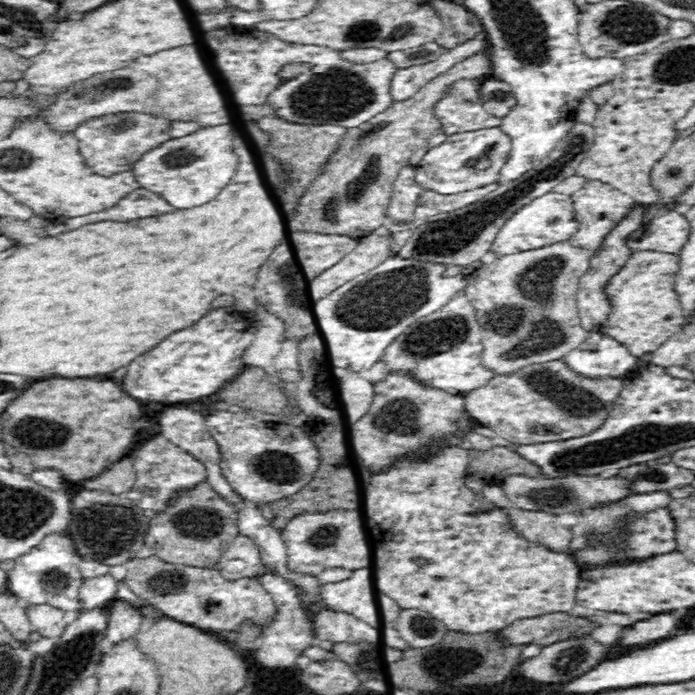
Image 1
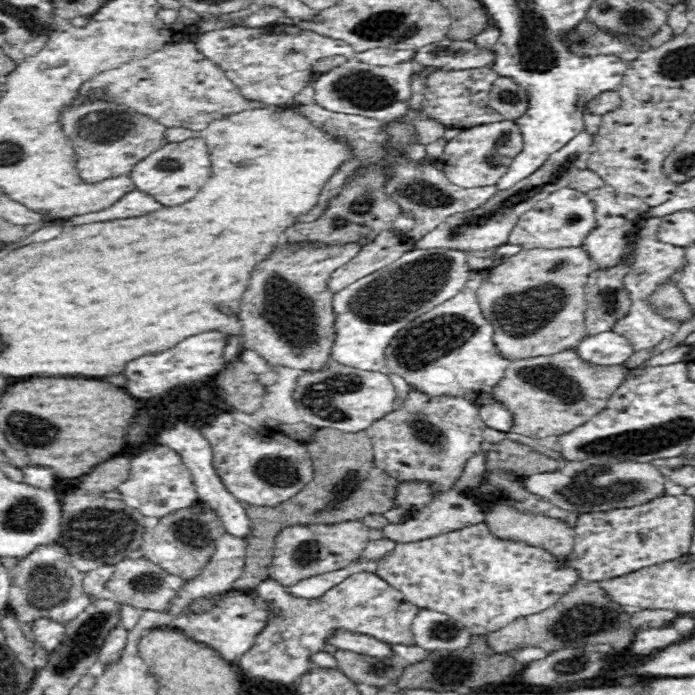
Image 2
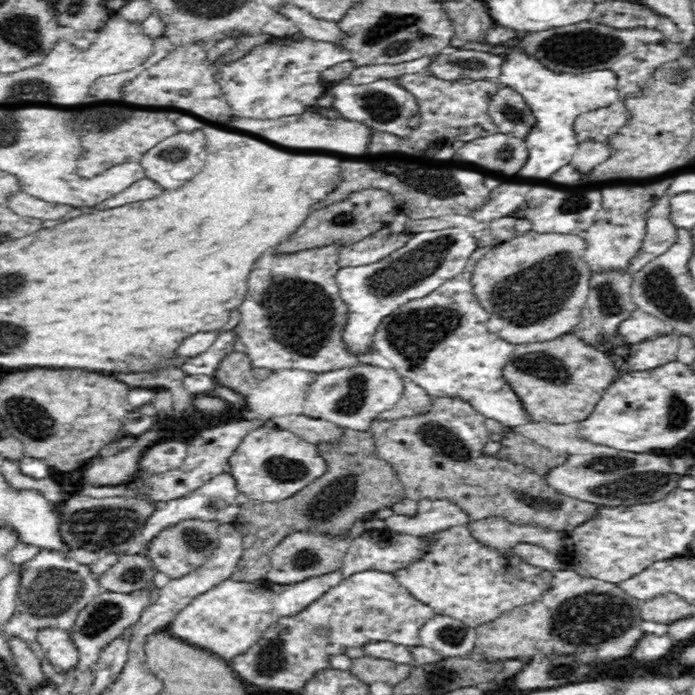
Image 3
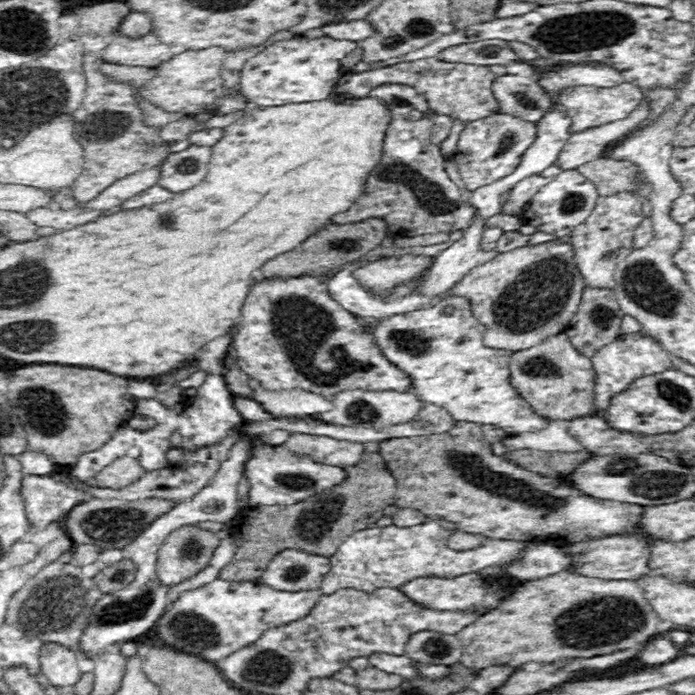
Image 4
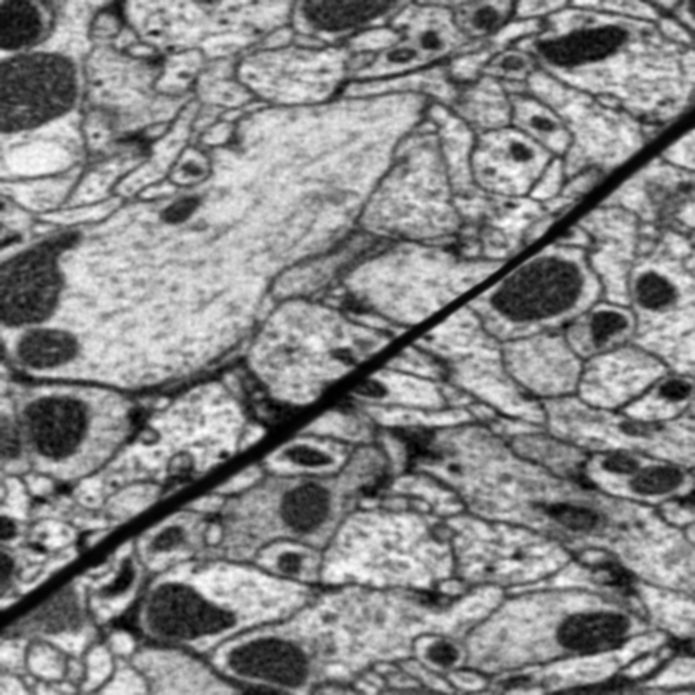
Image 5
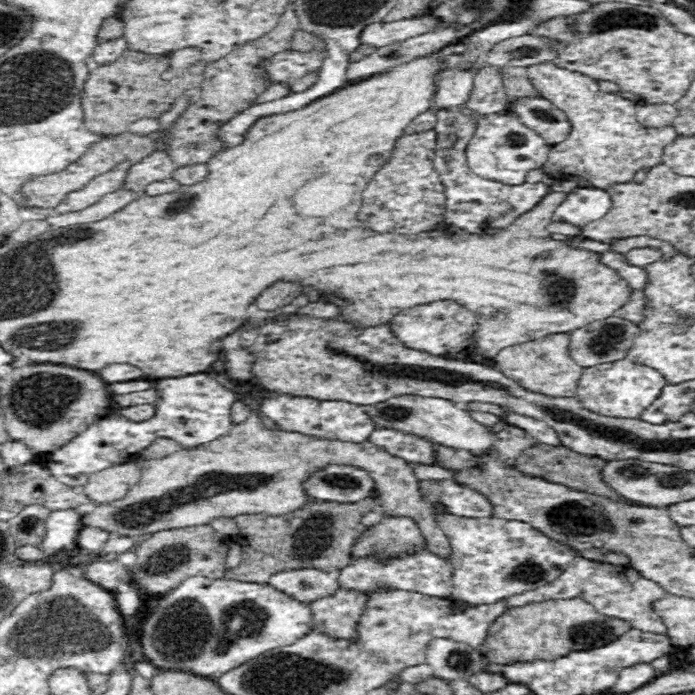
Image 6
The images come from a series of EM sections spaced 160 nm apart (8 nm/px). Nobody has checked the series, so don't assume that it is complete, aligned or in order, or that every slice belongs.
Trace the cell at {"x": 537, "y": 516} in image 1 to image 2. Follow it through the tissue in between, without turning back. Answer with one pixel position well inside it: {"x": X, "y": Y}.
{"x": 556, "y": 535}

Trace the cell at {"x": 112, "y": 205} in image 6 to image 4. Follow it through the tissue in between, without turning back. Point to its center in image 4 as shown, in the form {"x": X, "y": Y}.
{"x": 63, "y": 220}

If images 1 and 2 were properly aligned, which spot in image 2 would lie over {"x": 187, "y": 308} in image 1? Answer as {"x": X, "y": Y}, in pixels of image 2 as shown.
{"x": 178, "y": 311}

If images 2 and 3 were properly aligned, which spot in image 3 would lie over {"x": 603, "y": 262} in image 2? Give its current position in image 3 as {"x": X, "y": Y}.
{"x": 604, "y": 249}

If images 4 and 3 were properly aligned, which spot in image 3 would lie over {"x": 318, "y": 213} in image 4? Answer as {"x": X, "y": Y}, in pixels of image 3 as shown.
{"x": 316, "y": 200}

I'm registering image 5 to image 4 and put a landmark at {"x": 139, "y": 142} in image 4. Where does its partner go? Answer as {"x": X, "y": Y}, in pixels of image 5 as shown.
{"x": 138, "y": 140}

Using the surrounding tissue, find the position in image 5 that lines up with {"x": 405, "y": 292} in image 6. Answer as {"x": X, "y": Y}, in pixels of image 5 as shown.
{"x": 416, "y": 301}

